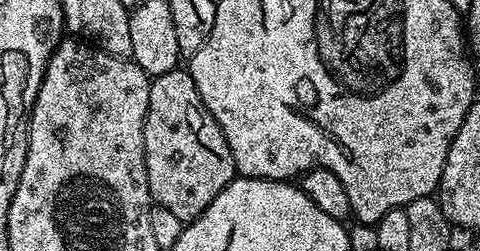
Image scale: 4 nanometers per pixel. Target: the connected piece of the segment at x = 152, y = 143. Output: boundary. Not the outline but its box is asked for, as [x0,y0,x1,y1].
[144,66,236,222]

